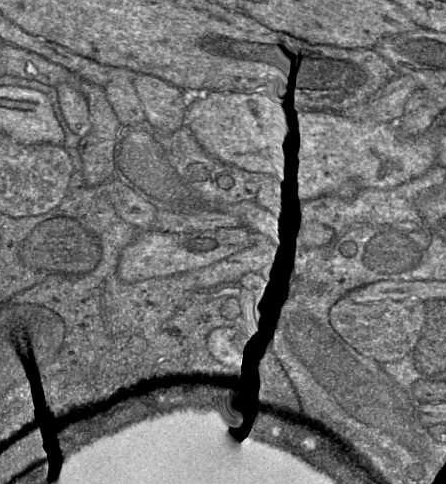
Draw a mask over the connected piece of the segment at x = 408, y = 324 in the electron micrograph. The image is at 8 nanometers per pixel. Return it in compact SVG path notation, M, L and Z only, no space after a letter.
M343 296L330 308L328 318L332 328L347 344L382 365L399 361L414 351L425 325L426 312L424 302L418 299L356 303Z

